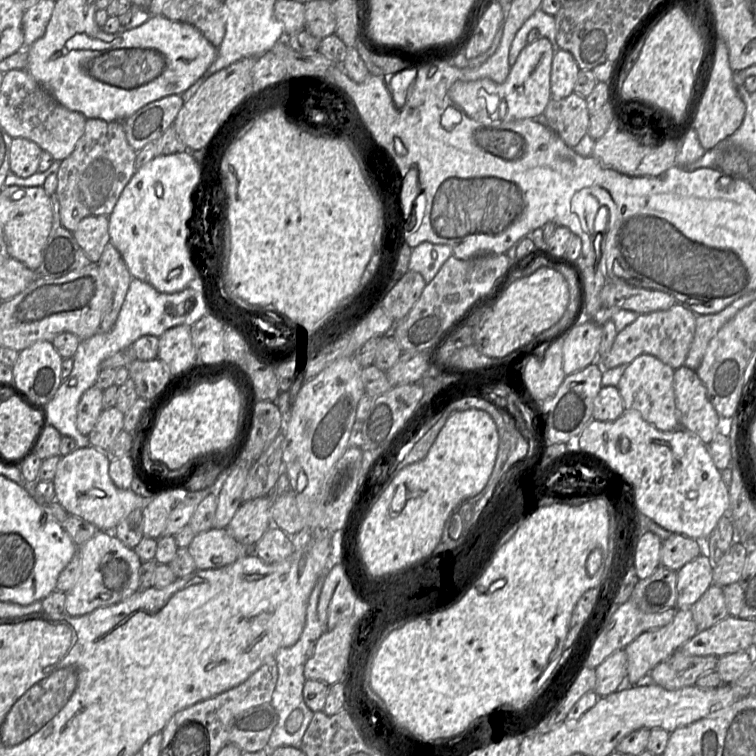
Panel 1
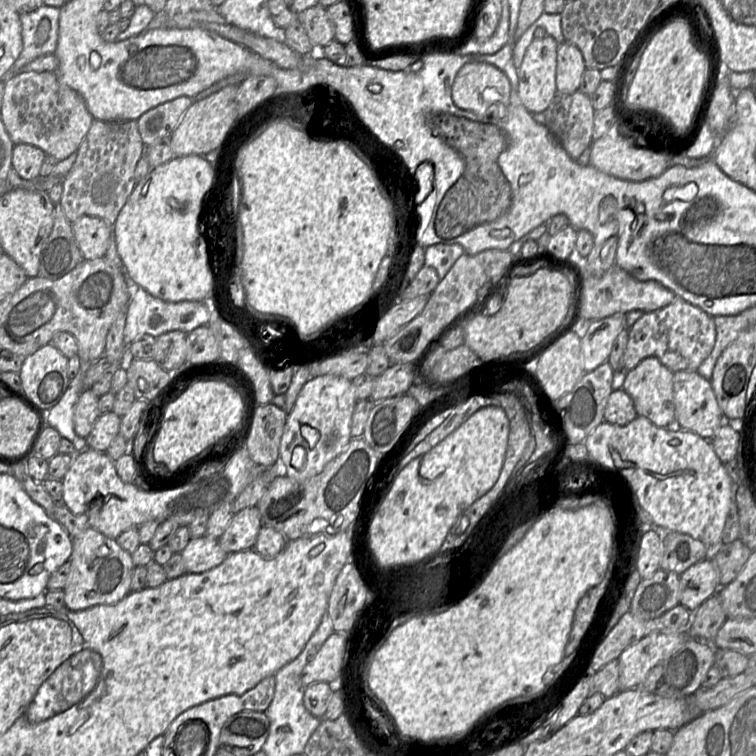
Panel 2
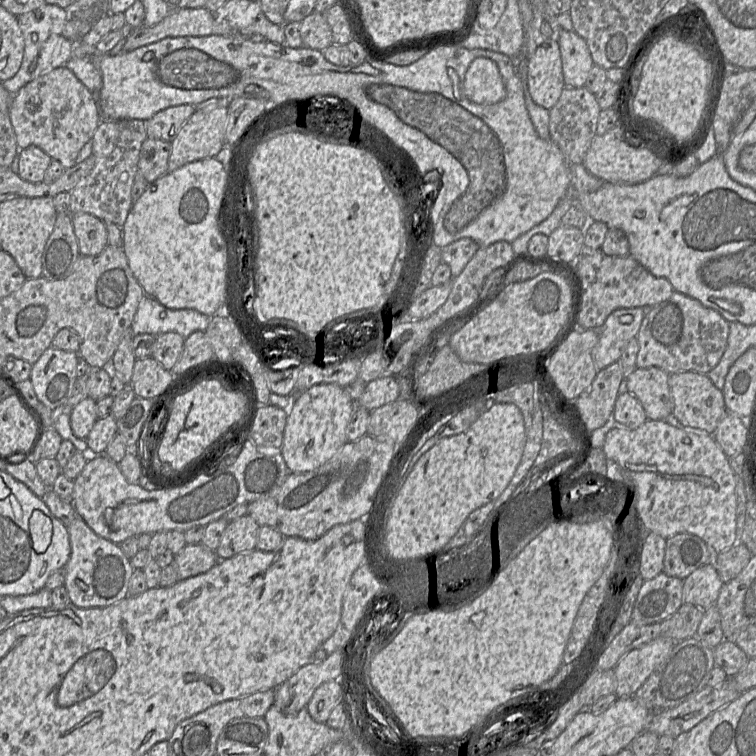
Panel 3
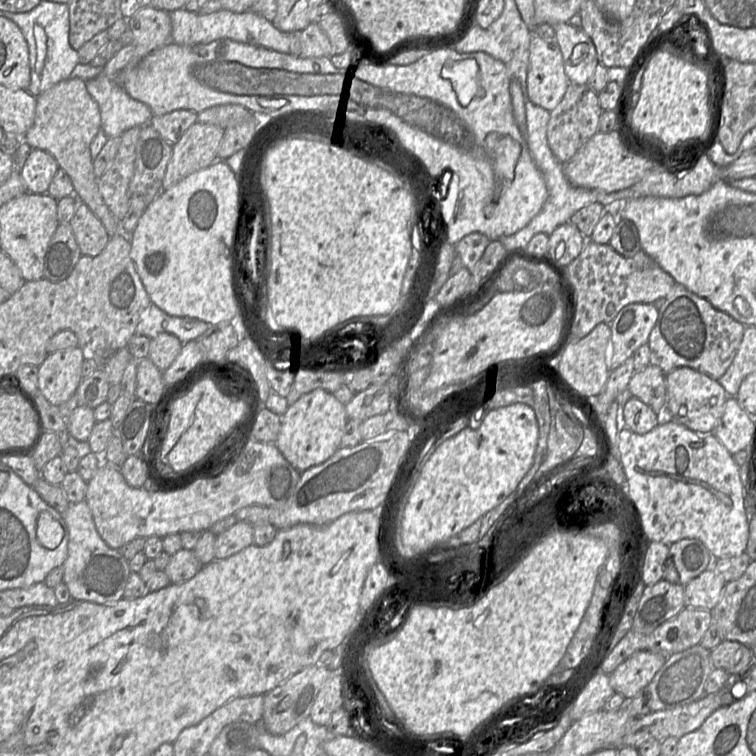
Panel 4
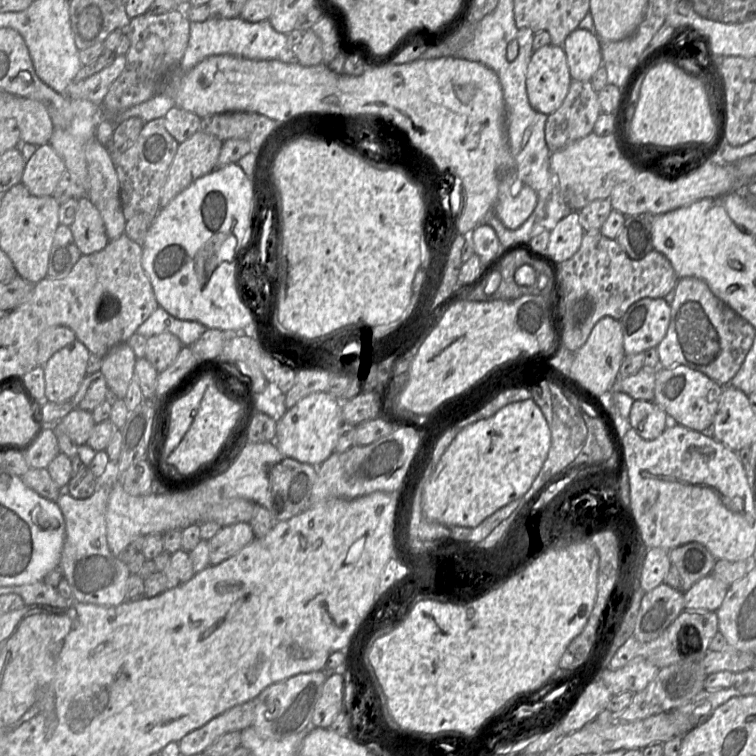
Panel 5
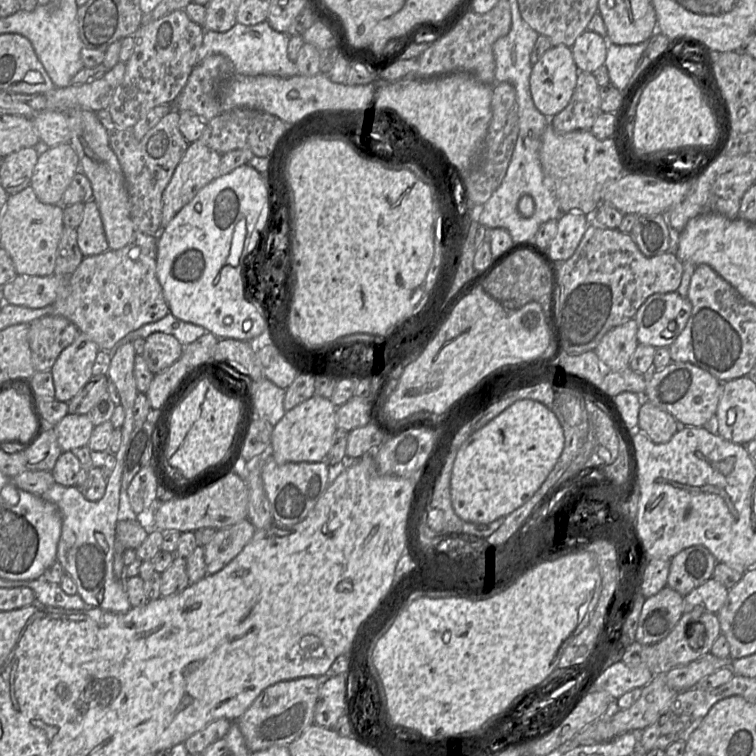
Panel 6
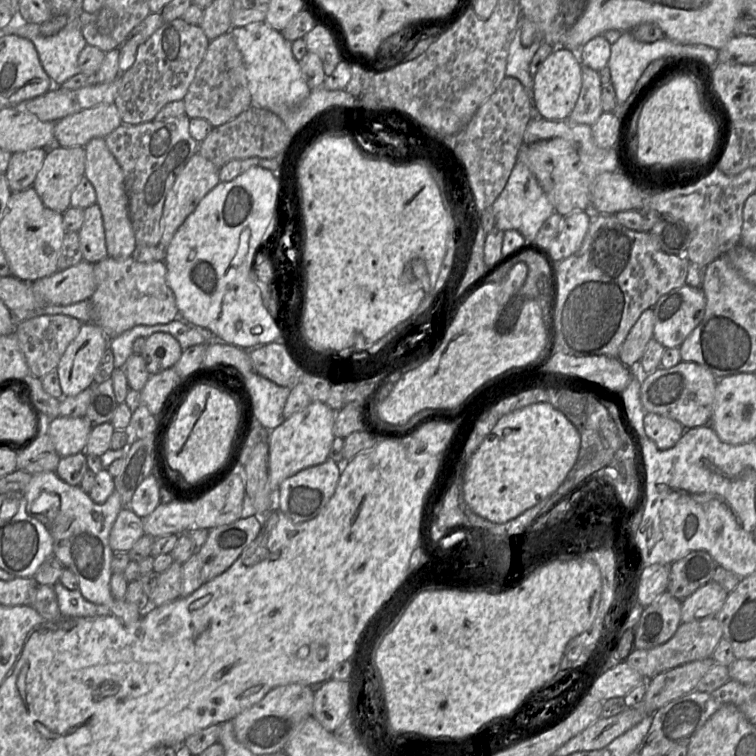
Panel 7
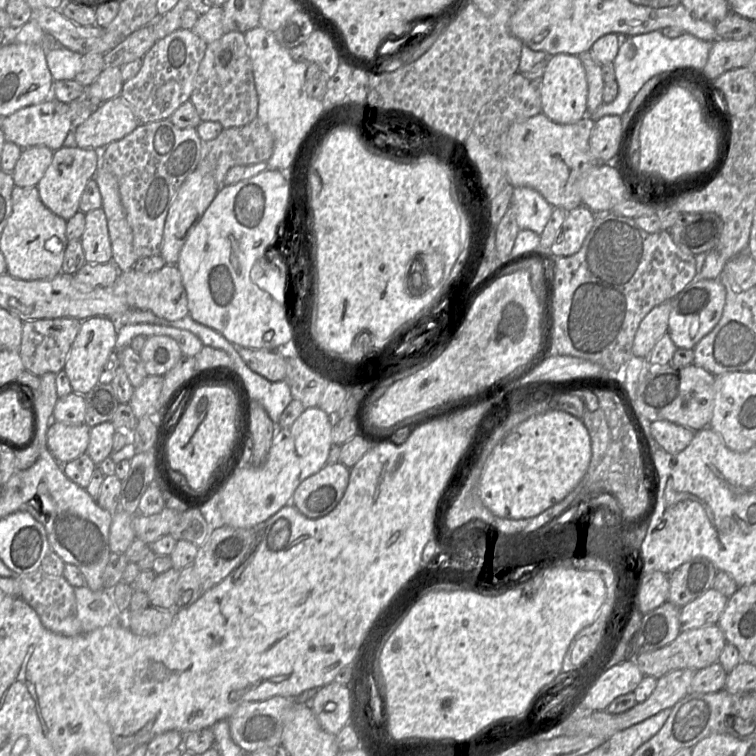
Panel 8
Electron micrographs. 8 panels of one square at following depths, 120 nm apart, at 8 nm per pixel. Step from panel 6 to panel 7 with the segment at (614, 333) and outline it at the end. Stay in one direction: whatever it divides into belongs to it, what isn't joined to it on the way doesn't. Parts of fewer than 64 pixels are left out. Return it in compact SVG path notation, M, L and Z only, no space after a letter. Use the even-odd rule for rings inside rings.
M652 308L645 310L620 348L618 359L632 371L633 378L645 379L649 374L645 374L640 360L645 352L648 342L653 338L655 324L655 314Z

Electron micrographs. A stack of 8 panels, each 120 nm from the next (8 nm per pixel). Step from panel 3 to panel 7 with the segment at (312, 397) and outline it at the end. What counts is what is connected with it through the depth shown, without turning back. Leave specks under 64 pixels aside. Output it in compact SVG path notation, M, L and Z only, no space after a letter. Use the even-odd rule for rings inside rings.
M311 402L306 408L294 413L282 424L269 432L269 483L276 508L279 485L302 469L324 463L334 440L335 413L325 402Z

